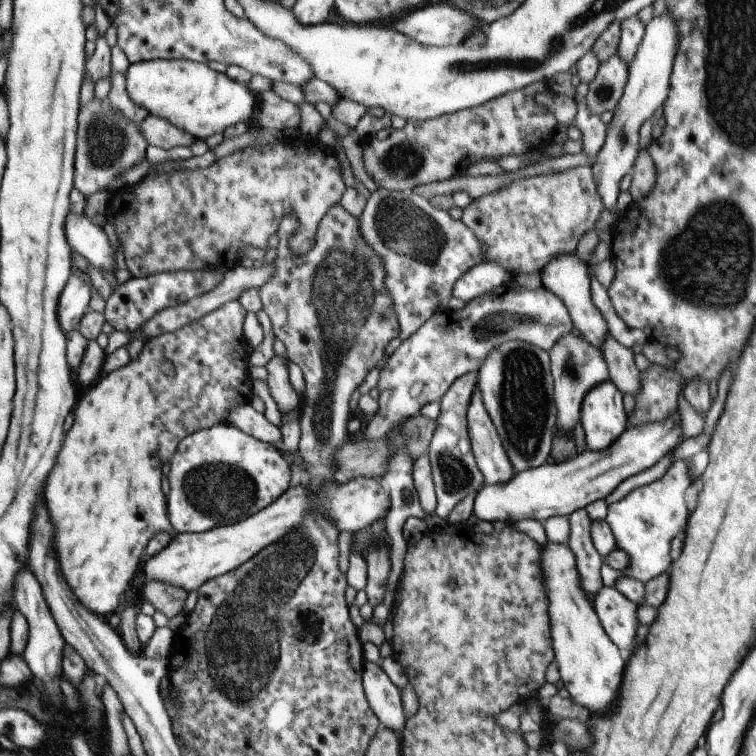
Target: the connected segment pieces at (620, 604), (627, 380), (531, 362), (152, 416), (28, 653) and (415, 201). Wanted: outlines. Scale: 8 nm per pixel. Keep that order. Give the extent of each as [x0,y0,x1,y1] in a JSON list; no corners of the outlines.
[[593,585,639,650],[599,330,640,396],[476,341,557,472],[44,299,252,616],[14,566,64,702],[358,189,486,340]]

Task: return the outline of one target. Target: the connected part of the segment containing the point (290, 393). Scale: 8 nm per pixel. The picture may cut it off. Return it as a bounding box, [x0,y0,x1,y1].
[265,354,301,414]

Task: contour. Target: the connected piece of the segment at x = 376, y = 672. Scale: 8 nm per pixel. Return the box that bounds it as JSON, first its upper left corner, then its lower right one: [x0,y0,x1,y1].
[363,660,405,733]

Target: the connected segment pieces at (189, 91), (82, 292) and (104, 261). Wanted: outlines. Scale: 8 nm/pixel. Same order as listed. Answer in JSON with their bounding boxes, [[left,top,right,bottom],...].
[[125,59,258,140],[58,275,91,332],[64,211,117,272]]

